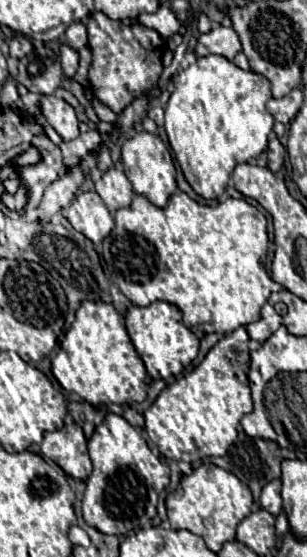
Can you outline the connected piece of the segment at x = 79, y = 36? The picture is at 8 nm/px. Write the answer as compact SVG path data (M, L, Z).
M74 22L66 28L66 34L64 34L64 42L68 46L72 46L74 50L80 50L88 44L88 38L86 38L86 26L80 24L80 22Z

